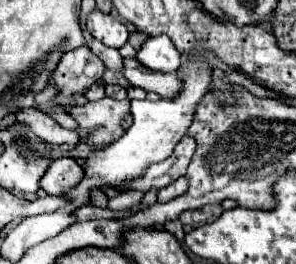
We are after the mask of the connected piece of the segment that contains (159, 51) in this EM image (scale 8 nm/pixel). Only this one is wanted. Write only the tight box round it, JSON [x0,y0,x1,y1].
[137,34,181,72]

